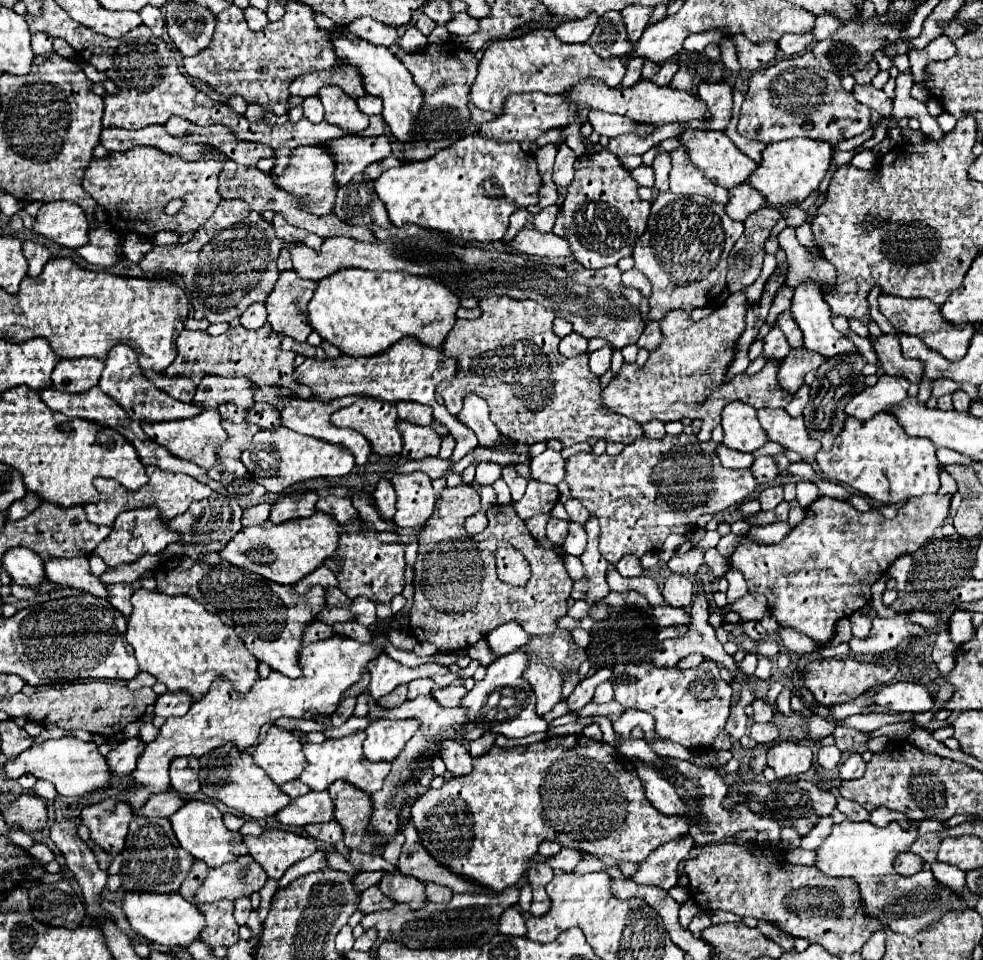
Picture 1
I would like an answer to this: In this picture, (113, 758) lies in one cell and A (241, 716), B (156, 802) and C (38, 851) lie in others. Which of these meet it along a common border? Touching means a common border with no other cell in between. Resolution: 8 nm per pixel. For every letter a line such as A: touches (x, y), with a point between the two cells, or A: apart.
A: touches (138, 758)
B: apart
C: apart

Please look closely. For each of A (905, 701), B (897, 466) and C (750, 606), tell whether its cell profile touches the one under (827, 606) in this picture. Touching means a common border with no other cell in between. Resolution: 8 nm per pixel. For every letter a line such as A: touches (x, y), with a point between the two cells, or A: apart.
A: apart
B: touches (917, 496)
C: touches (764, 595)

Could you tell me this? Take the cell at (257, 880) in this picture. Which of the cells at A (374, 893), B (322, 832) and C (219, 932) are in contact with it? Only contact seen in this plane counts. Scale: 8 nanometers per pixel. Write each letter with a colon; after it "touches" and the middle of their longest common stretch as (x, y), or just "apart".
A: apart
B: apart
C: touches (216, 900)

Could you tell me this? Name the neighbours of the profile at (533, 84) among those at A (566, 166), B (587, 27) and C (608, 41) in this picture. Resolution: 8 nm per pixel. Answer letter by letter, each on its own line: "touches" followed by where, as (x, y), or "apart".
A: apart
B: touches (567, 42)
C: touches (599, 54)

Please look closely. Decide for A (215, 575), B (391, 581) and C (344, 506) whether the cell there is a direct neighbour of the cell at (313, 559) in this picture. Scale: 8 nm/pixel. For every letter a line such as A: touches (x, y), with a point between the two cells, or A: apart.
A: touches (272, 580)
B: touches (337, 543)
C: touches (331, 516)

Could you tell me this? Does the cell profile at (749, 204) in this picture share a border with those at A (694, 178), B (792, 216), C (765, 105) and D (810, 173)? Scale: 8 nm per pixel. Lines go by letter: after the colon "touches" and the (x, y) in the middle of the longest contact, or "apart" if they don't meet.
A: touches (728, 197)
B: apart
C: apart
D: touches (758, 191)

